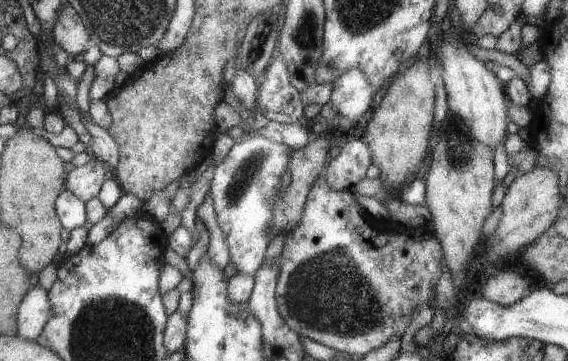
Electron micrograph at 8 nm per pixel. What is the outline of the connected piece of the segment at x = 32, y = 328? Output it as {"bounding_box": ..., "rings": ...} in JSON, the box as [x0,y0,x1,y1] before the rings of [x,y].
{"bounding_box":[16,284,50,341],"rings":[[[38,284],[31,287],[16,312],[17,336],[35,341],[45,323],[50,319],[47,292]]]}

